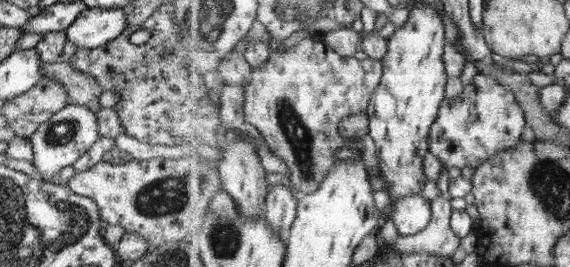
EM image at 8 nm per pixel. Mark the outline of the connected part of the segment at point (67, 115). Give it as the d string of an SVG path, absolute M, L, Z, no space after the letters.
M69 104L65 108L53 113L45 123L41 123L28 140L33 152L32 165L42 179L49 180L62 167L72 165L79 160L97 142L97 117L88 108Z

